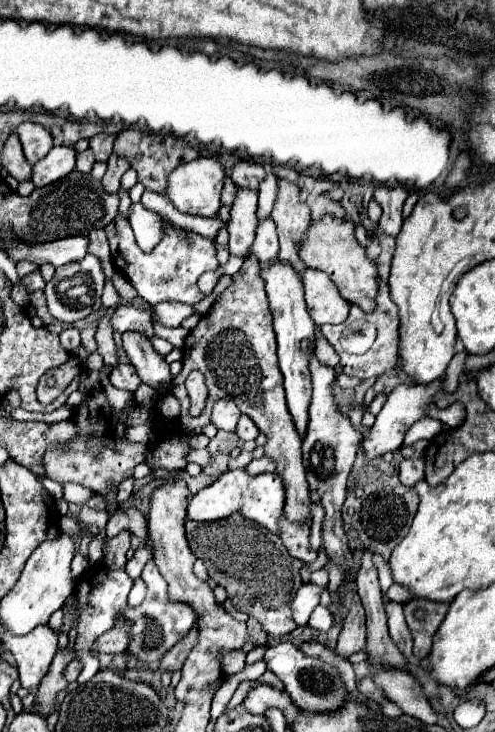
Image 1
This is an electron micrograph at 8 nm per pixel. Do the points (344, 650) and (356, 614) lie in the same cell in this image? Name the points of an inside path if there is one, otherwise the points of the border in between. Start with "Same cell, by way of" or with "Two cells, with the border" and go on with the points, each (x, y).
Same cell, by way of (353, 632)

